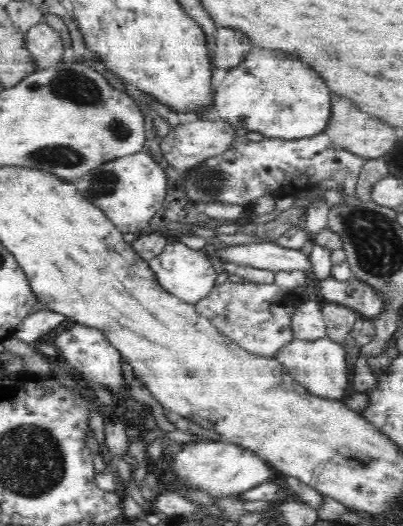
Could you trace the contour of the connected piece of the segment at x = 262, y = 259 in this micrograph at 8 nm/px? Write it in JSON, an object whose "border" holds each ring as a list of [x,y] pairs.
{"border":[[[253,243],[241,246],[230,246],[220,250],[220,258],[236,260],[241,264],[263,270],[304,272],[311,277],[312,282],[319,276],[314,268],[313,260],[301,249],[285,248],[275,243]]]}

